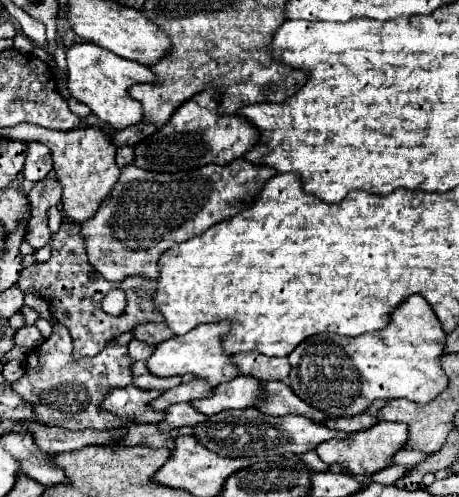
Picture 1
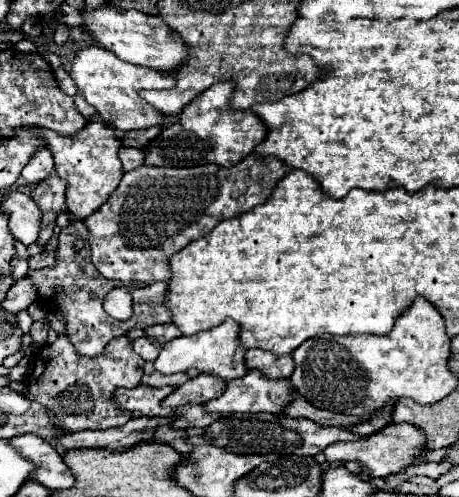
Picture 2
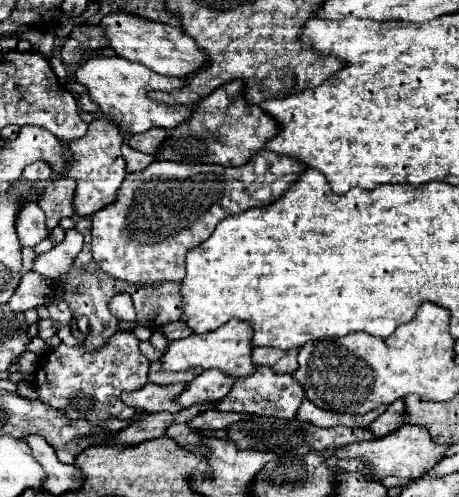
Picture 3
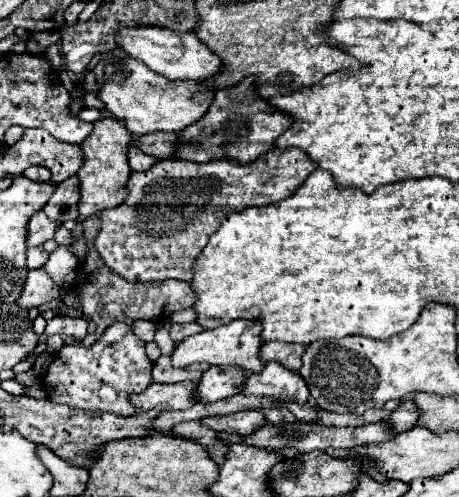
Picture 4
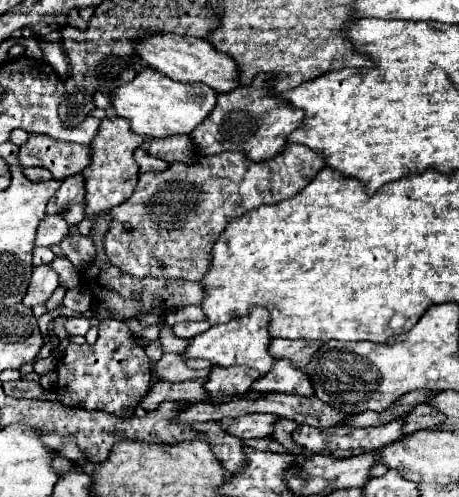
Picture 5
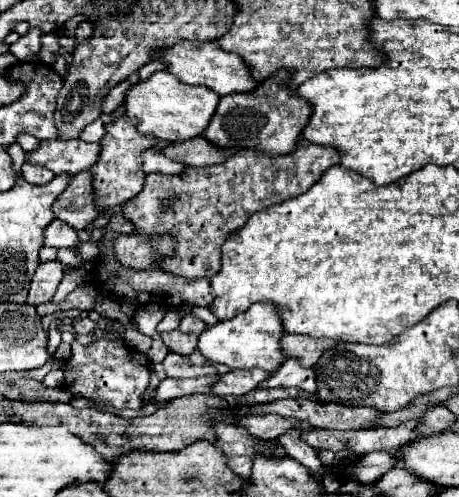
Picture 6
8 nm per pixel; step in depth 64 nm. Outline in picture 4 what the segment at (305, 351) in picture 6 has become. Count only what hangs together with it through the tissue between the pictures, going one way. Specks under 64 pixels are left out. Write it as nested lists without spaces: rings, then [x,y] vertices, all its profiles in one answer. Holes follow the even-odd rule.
[[[268,342],[260,348],[260,360],[262,362],[278,362],[284,368],[298,372],[300,370],[300,356],[306,346],[300,344],[280,344],[280,342]]]

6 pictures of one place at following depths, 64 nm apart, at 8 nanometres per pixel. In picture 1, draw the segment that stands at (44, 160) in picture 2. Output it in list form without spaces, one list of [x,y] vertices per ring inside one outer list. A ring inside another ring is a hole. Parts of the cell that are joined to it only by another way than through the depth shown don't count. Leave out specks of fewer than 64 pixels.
[[[28,142],[26,144],[26,162],[24,162],[24,178],[38,182],[46,178],[52,170],[52,154],[42,142]]]

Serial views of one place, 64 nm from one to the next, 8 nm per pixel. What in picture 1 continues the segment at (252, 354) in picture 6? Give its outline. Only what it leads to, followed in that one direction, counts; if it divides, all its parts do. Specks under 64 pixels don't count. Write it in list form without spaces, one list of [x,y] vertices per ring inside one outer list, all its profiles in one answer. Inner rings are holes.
[[[200,324],[184,336],[172,336],[160,342],[152,356],[148,358],[148,370],[154,376],[168,378],[168,376],[184,376],[194,374],[196,378],[206,380],[210,386],[224,384],[238,376],[238,368],[230,362],[230,356],[224,356],[220,346],[220,336],[228,330],[228,324]]]

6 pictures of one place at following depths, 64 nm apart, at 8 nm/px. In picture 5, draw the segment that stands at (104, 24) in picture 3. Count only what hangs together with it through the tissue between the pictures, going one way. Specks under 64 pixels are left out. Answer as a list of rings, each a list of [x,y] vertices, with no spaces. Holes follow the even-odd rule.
[[[150,34],[134,40],[136,56],[148,62],[156,72],[178,80],[178,82],[204,82],[216,92],[226,92],[236,88],[236,64],[230,56],[218,52],[204,38],[176,36],[176,34]]]

